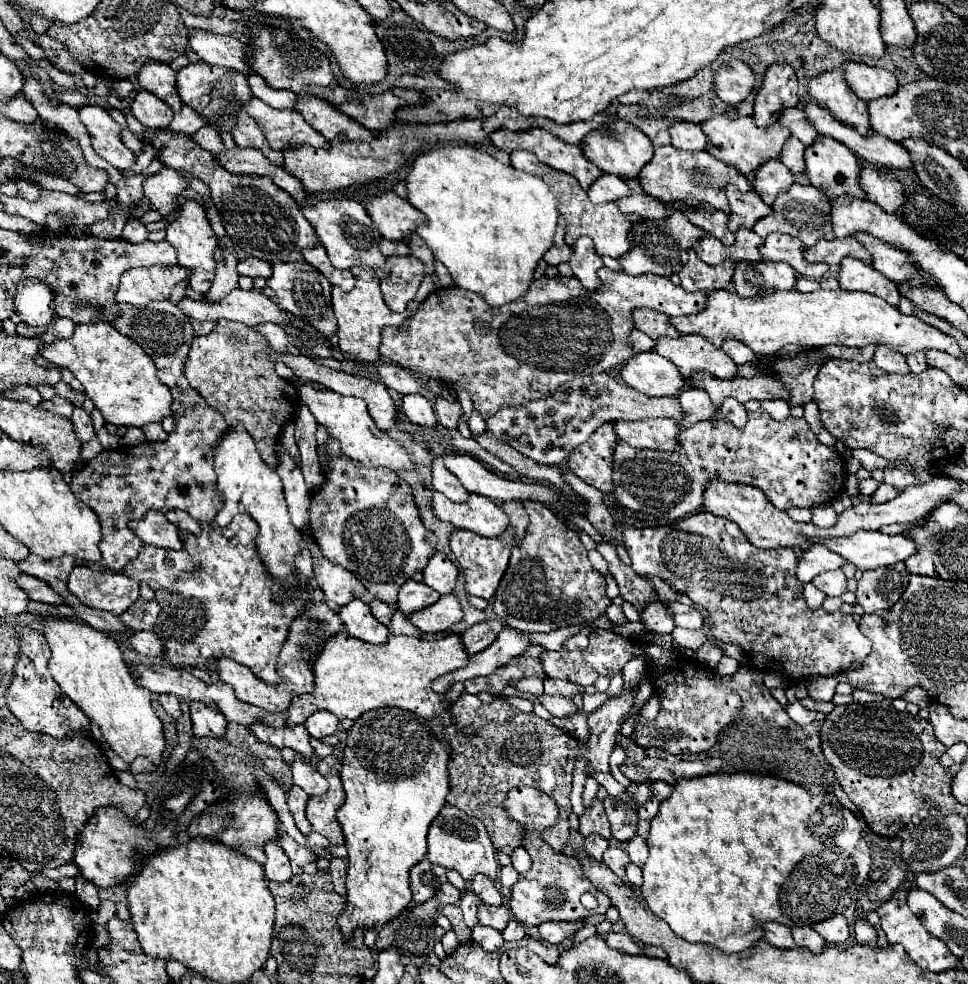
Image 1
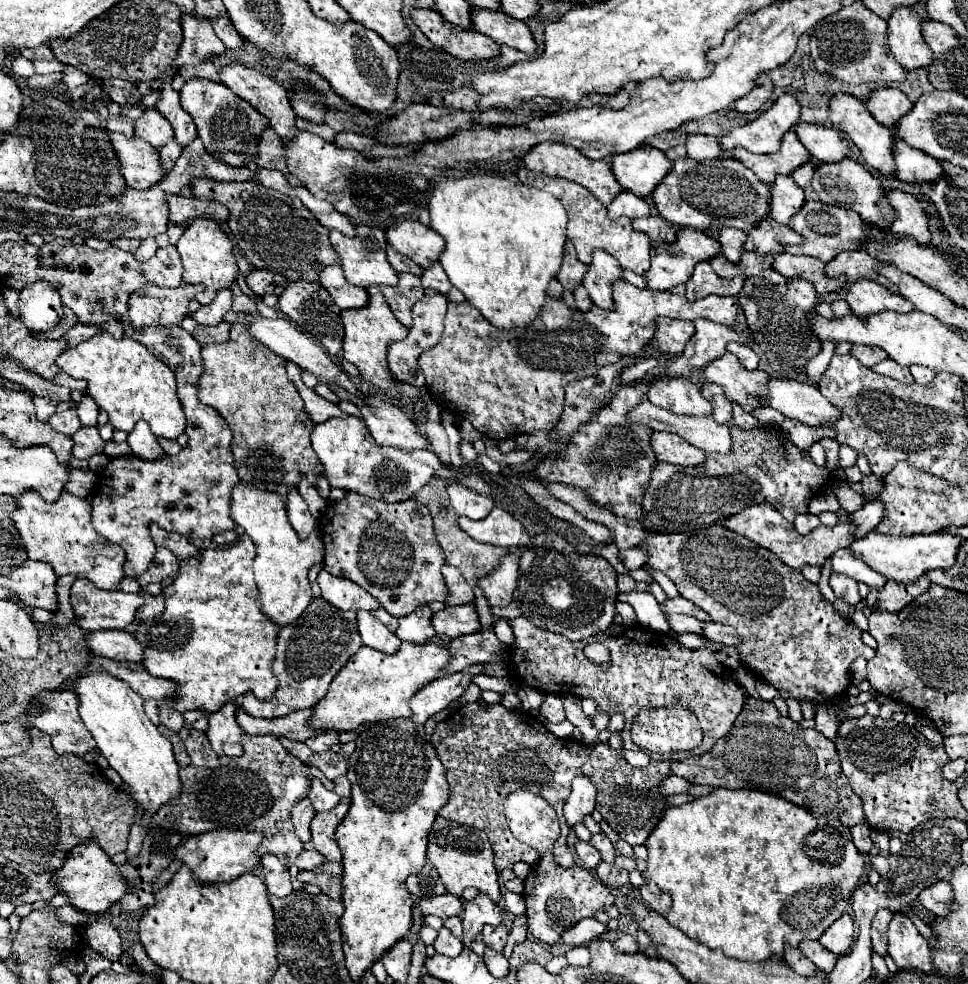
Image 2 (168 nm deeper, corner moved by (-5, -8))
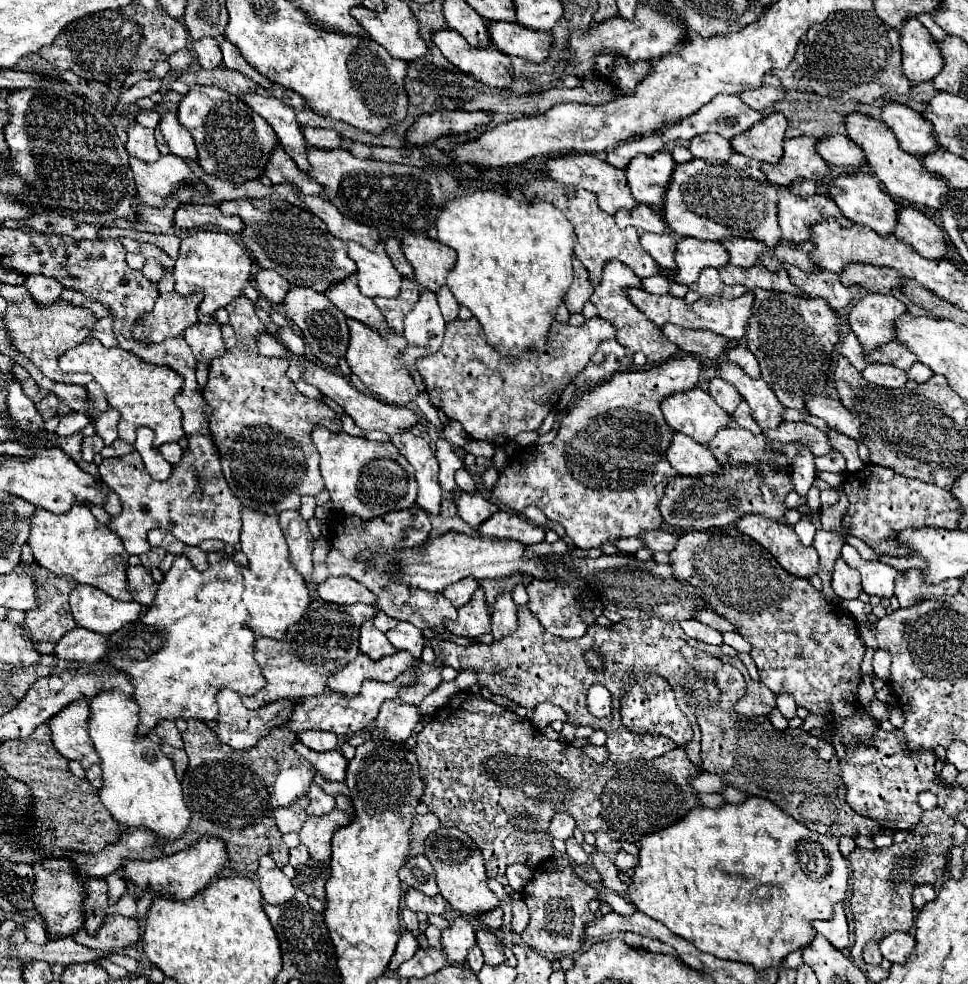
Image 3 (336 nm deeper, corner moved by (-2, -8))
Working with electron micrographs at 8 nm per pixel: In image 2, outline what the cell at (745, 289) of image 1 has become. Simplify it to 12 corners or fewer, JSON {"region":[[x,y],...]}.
{"region":[[748,276],[738,302],[758,332],[762,368],[810,382],[820,352],[804,314],[808,280]]}

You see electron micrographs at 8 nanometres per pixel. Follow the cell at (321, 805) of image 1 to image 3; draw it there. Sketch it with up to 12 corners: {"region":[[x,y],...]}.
{"region":[[343,810],[309,816],[299,830],[311,858],[331,860],[331,836],[351,822]]}

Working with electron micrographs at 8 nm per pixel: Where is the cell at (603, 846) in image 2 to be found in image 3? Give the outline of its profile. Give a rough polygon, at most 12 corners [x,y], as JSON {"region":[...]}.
{"region":[[593,852],[593,866],[601,884],[615,892],[627,892],[611,856]]}

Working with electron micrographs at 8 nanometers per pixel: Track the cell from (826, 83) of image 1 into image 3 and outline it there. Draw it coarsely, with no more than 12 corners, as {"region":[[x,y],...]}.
{"region":[[849,114],[847,136],[891,196],[941,210],[951,190],[883,122]]}

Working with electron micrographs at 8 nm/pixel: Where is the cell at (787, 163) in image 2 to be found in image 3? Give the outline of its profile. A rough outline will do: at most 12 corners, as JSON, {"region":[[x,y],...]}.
{"region":[[817,138],[785,140],[777,164],[761,164],[775,186],[823,182],[829,164]]}

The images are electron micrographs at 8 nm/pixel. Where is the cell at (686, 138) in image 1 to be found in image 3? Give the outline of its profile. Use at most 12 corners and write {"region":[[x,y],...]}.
{"region":[[719,134],[691,140],[693,158],[723,160],[733,154],[731,142]]}

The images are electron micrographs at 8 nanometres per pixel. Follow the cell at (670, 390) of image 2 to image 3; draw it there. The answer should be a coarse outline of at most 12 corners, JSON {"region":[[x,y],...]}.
{"region":[[699,388],[665,398],[661,410],[675,432],[709,446],[731,424]]}

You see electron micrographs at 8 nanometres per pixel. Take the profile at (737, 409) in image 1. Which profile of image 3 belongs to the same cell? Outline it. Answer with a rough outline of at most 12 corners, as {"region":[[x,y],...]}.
{"region":[[745,402],[733,412],[733,422],[751,432],[761,432]]}

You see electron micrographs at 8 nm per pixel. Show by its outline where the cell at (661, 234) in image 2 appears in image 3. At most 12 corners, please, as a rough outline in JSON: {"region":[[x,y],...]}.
{"region":[[641,234],[641,246],[675,276],[677,238]]}

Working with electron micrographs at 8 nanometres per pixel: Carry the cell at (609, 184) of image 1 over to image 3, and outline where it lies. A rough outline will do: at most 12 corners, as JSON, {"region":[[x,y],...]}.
{"region":[[645,204],[615,214],[619,228],[665,234],[663,216]]}

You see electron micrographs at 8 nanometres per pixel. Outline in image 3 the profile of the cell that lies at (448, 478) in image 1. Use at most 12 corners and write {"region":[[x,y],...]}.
{"region":[[457,492],[461,518],[479,528],[499,508],[479,492]]}

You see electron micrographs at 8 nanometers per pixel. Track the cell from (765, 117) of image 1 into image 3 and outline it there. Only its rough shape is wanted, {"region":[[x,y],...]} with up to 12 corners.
{"region":[[775,112],[731,140],[737,154],[777,164],[785,116]]}

